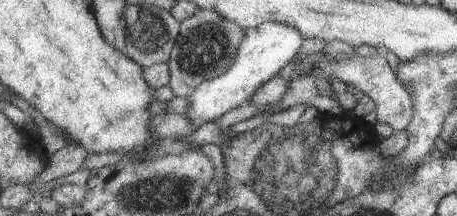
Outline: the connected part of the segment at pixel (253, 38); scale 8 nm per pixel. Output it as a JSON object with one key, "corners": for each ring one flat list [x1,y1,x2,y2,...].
{"corners":[[271,21,260,27,246,30,234,64,218,78,204,80,200,86,196,86,196,90,186,98,188,106,184,116,200,128,208,122,214,122,229,110,250,104,254,92,258,92,264,84,268,83,268,80,278,76,282,68,292,63,300,52,304,40,298,28,282,22]]}

